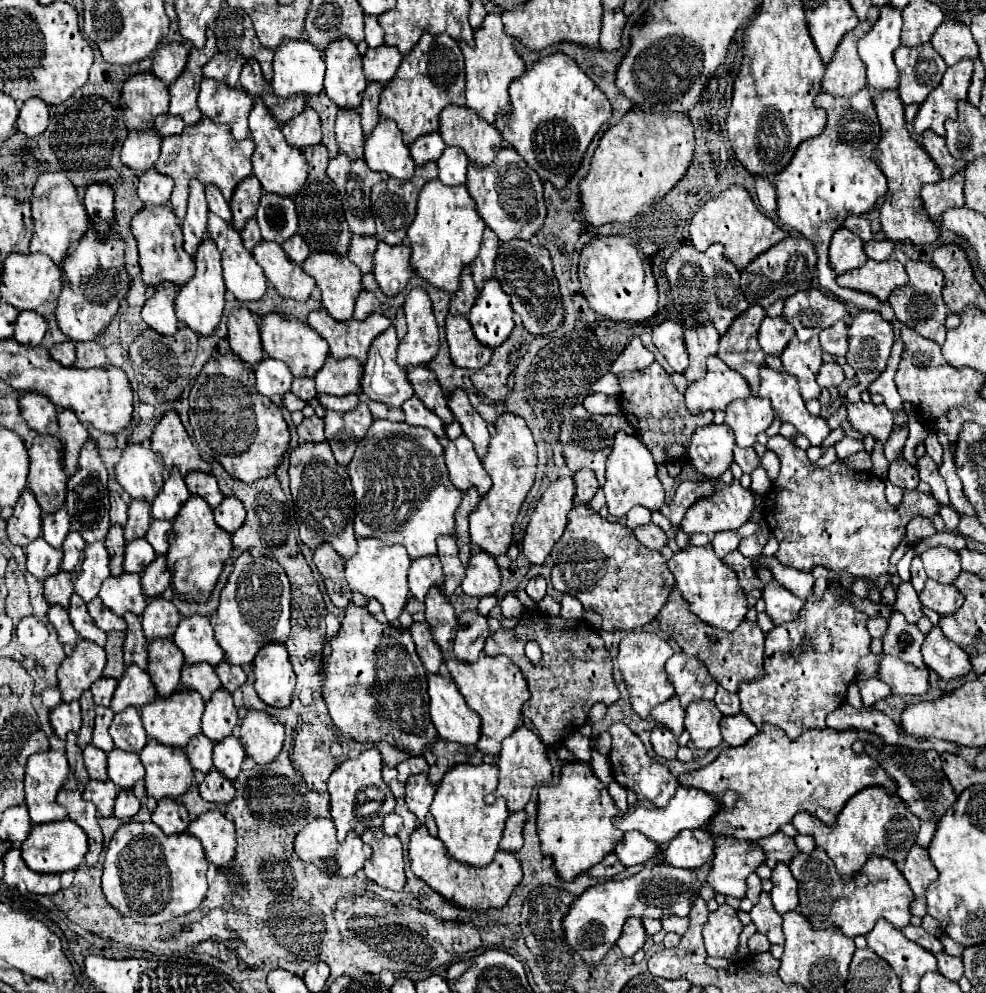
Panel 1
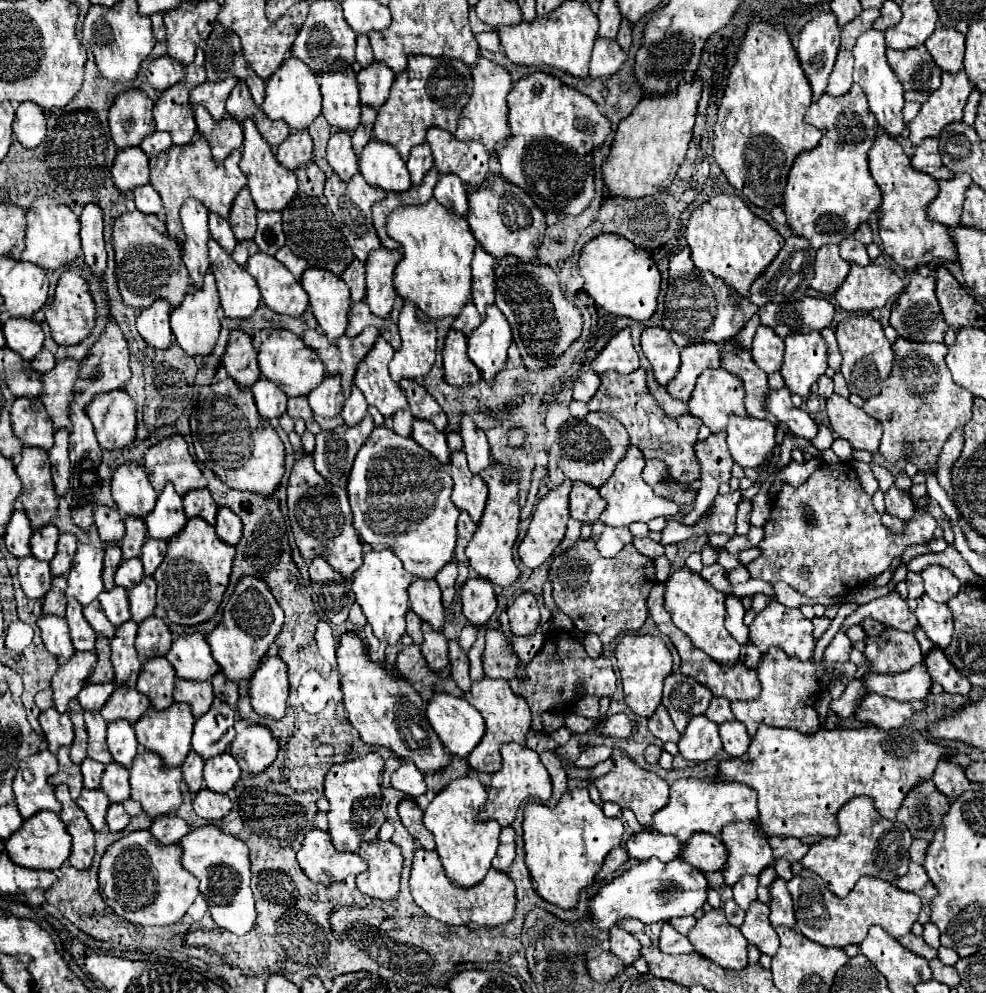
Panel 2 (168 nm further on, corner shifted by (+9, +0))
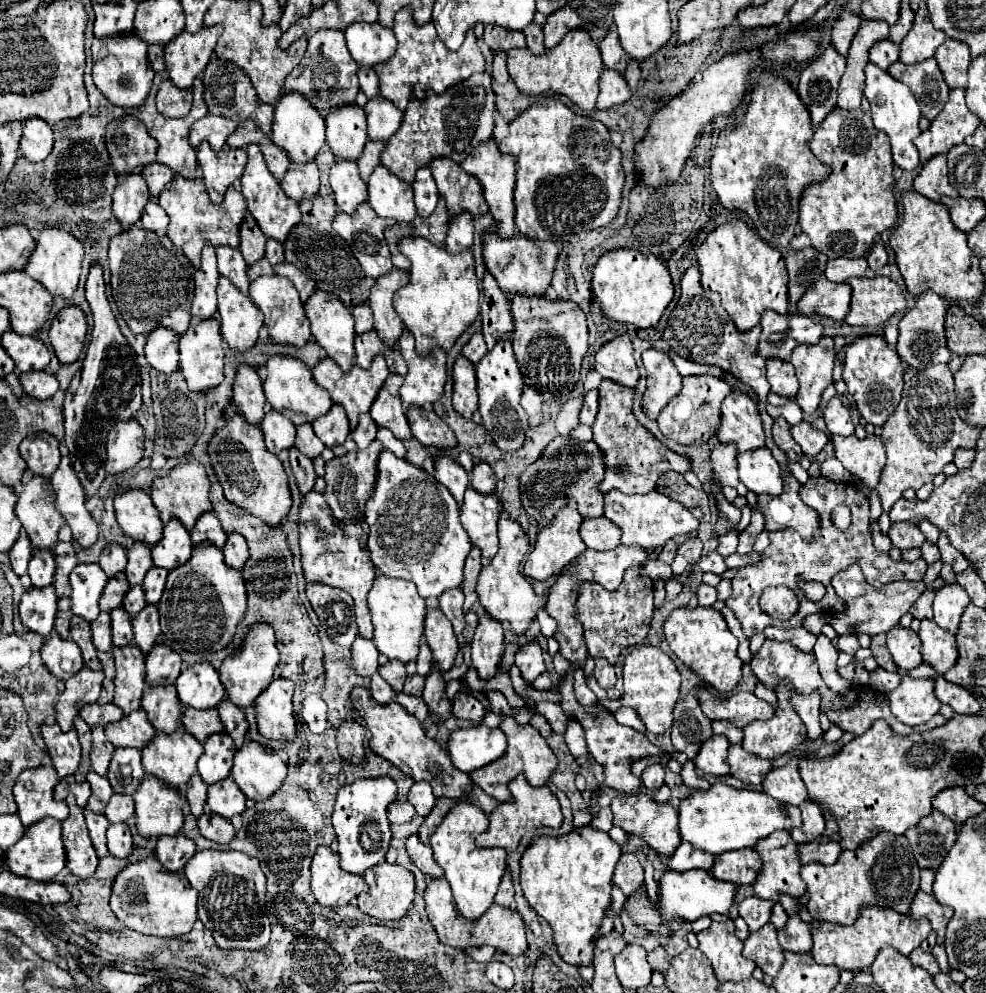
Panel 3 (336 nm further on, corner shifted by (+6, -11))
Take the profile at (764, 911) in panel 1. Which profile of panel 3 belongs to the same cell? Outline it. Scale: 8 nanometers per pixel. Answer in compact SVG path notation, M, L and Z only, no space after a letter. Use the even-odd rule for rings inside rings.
M766 923L760 931L750 933L750 937L744 941L742 955L754 961L766 975L776 977L784 963L782 947L776 941L776 927L772 923Z

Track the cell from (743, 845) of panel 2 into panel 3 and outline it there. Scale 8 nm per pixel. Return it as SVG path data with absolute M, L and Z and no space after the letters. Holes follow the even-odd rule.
M774 831L772 835L768 835L768 839L760 839L760 843L756 843L754 851L762 859L760 875L756 875L756 883L752 885L756 897L774 901L780 891L786 893L786 895L792 895L792 897L804 895L806 883L800 879L800 863L798 863L798 857L796 857L796 841L792 841L788 831Z

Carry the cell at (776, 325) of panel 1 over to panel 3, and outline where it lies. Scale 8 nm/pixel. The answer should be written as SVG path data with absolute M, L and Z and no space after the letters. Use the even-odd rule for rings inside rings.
M766 359L766 379L772 385L772 391L778 395L794 397L798 391L798 381L790 361Z

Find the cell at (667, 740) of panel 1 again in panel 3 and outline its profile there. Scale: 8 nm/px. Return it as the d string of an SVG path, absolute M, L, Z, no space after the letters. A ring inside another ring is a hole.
M650 763L644 773L642 773L642 783L648 787L648 789L658 789L662 783L664 783L664 769L660 763Z

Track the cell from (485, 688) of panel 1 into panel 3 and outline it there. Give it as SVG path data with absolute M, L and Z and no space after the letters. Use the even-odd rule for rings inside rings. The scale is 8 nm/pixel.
M500 715L500 729L504 731L506 739L508 739L508 751L506 755L502 755L500 759L496 759L496 763L488 763L488 767L480 767L480 771L472 771L470 779L476 787L480 787L484 793L492 795L498 801L510 801L512 795L508 793L508 783L518 775L524 773L530 785L546 785L546 779L554 773L558 759L552 753L552 749L548 747L546 739L532 727L532 725L520 725L516 723L516 719L512 715Z

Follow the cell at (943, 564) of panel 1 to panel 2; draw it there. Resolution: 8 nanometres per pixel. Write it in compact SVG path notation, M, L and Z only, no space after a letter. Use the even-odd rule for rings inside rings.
M941 566L925 568L921 576L925 580L925 594L939 604L947 604L961 590L961 582L947 568Z

